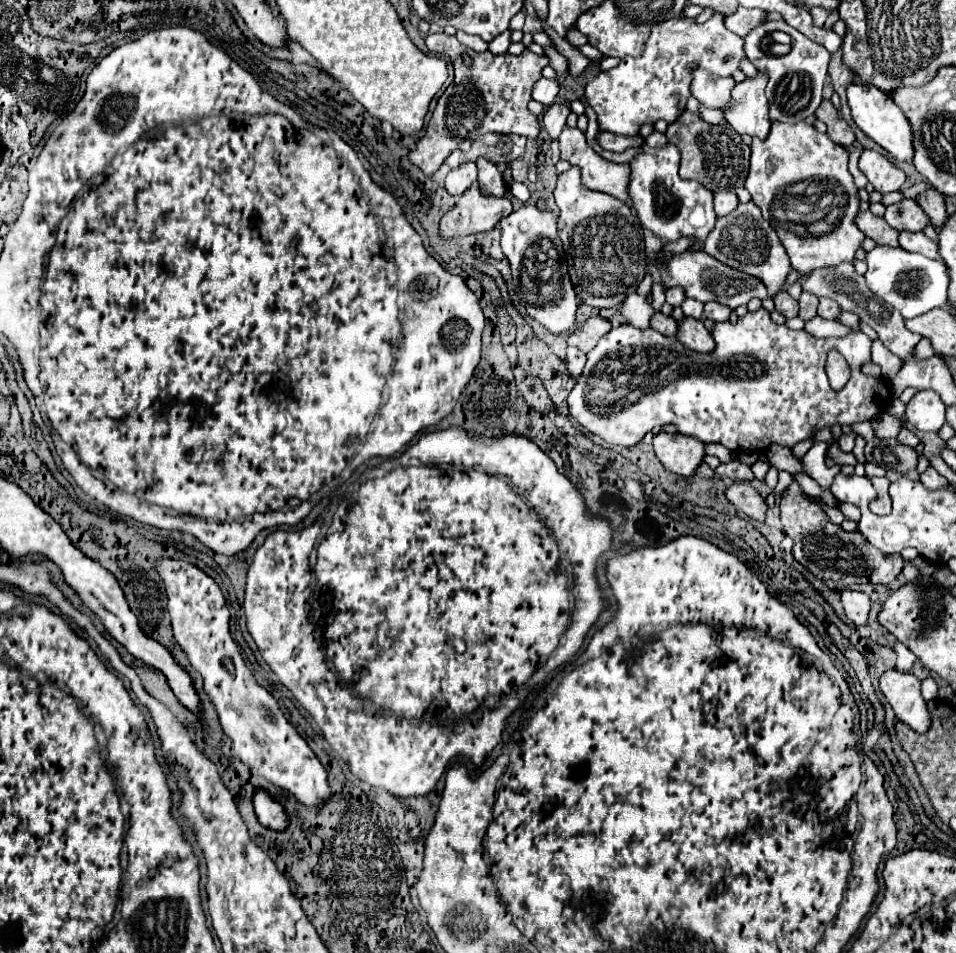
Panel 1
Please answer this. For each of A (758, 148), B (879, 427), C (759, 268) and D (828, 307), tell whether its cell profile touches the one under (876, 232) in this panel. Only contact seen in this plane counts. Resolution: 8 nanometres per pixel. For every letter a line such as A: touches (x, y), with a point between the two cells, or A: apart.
A: touches (857, 225)
B: apart
C: apart
D: apart

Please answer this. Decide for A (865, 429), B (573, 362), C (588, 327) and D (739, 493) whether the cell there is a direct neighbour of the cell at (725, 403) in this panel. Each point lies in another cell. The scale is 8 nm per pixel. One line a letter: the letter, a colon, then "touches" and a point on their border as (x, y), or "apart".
A: touches (860, 421)
B: touches (583, 367)
C: touches (600, 338)
D: apart

